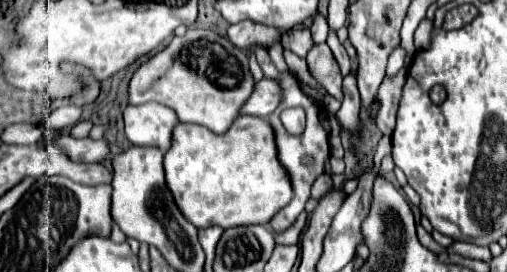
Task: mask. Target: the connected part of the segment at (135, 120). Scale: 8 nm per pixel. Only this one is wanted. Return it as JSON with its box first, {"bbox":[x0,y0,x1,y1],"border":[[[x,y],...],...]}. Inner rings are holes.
{"bbox":[124,102,176,152],"border":[[[158,102],[124,108],[124,132],[136,146],[158,146],[162,152],[170,146],[172,126],[176,126],[176,114]]]}

